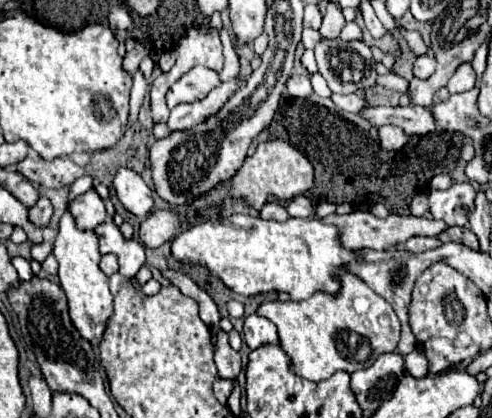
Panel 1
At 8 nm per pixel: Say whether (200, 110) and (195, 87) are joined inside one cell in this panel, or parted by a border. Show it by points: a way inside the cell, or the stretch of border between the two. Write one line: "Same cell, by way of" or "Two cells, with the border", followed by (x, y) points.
Two cells, with the border (170, 110), (183, 103), (192, 103), (204, 99), (215, 87), (219, 87), (222, 82)

